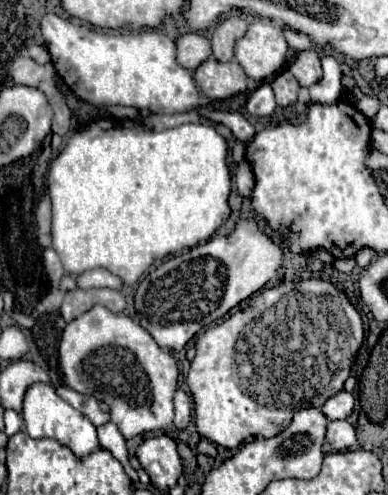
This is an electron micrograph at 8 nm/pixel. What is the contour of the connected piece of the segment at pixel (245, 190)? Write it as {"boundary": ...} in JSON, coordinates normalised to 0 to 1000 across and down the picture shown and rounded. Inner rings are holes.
{"boundary":[[[613,329],[608,337],[608,378],[613,378],[613,390],[624,398],[639,398],[649,378],[655,378],[655,354],[649,354],[649,341],[639,329]]]}

